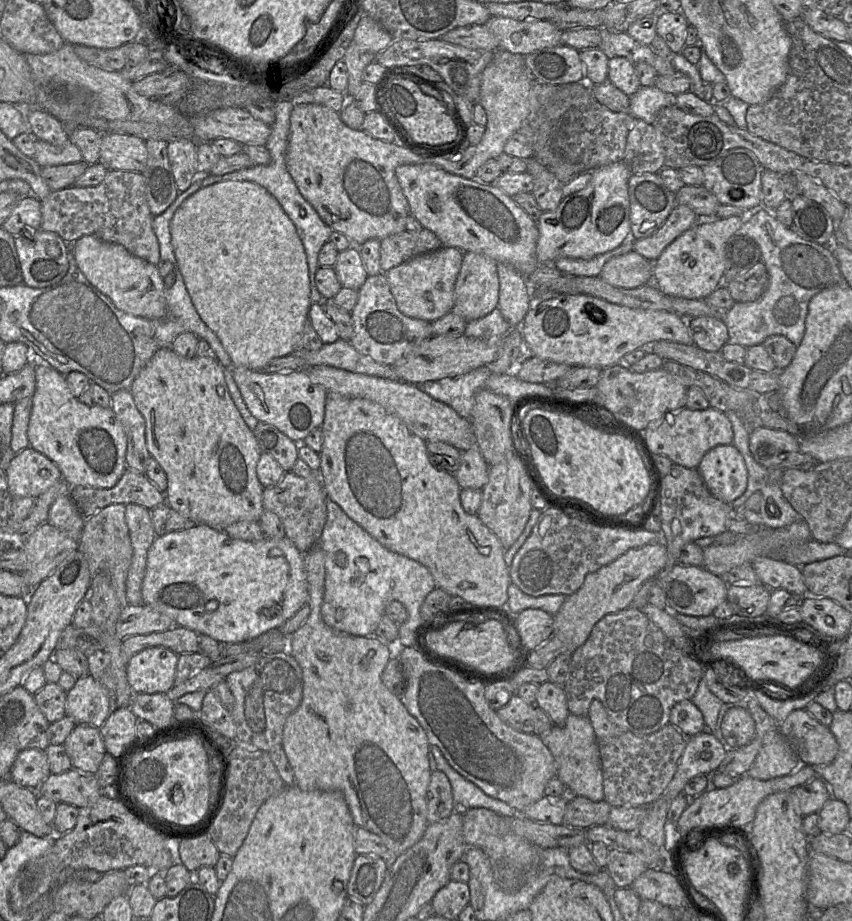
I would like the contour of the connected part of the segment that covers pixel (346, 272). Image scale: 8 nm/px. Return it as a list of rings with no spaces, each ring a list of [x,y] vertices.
[[[357,246],[339,252],[333,268],[342,287],[359,290],[368,277]]]

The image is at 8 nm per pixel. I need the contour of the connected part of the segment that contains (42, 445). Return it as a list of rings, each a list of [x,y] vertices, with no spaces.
[[[34,360],[36,364],[36,389],[32,396],[27,436],[30,447],[42,453],[59,468],[62,478],[71,486],[111,488],[127,469],[125,453],[127,440],[121,424],[111,407],[104,408],[96,404],[88,406],[78,401],[71,393],[65,376],[50,365]]]

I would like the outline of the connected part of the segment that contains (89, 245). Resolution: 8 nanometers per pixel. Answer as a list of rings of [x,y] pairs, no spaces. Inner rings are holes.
[[[91,235],[83,236],[74,242],[74,260],[86,279],[117,309],[146,319],[159,319],[166,315],[165,288],[157,267],[132,255],[122,245]]]

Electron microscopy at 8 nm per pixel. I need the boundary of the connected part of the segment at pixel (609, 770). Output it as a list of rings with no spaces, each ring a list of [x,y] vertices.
[[[599,700],[591,702],[588,717],[599,747],[604,799],[612,807],[649,806],[674,777],[687,737],[670,723],[650,735],[635,735],[613,723]]]

